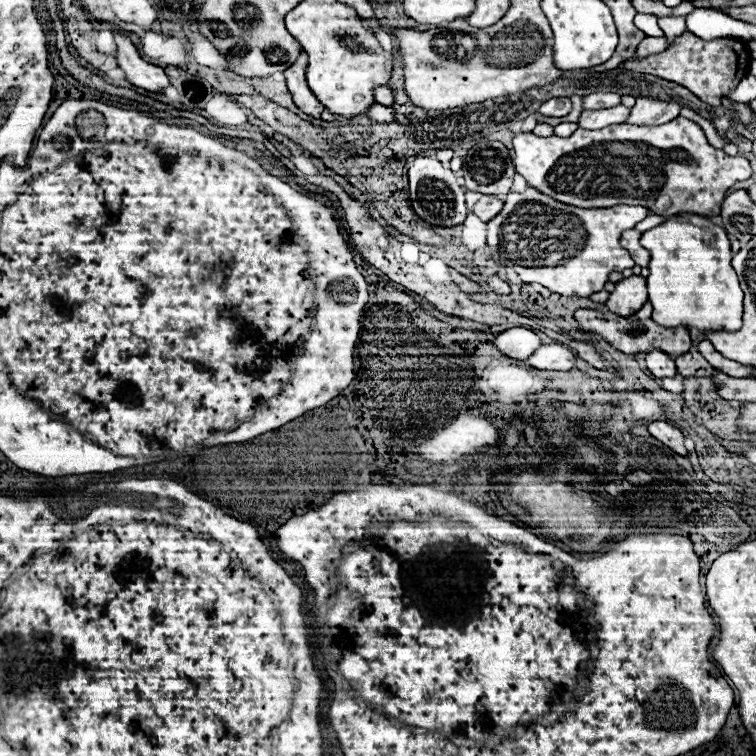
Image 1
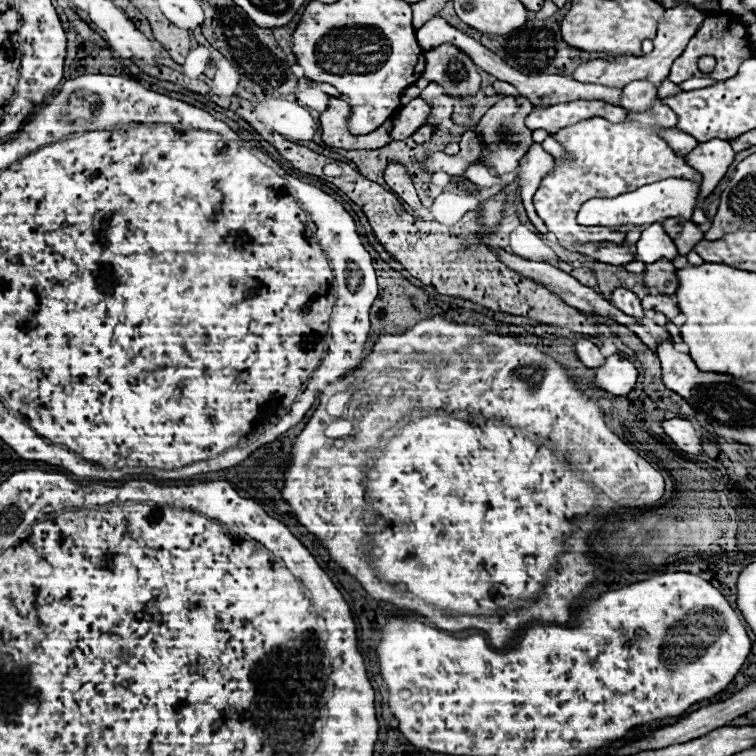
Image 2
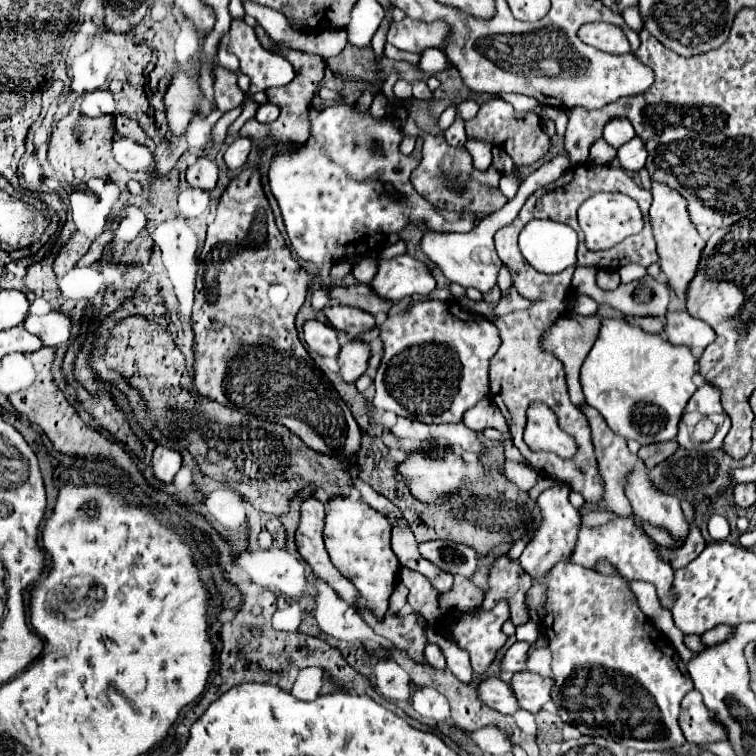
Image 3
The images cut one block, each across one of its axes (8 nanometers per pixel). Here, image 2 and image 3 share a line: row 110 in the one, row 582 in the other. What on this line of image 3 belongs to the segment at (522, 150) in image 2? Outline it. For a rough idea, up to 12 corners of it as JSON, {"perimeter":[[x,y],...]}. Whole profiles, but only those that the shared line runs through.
{"perimeter":[[498,556],[488,572],[482,608],[508,600],[514,626],[530,620],[530,574]]}

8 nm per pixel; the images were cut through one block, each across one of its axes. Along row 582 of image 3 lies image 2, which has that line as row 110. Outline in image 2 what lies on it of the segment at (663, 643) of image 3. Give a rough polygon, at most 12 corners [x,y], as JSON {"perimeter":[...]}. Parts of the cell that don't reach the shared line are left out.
{"perimeter":[[576,100],[532,112],[530,130],[550,136],[584,118],[624,122],[628,110],[598,100]]}

